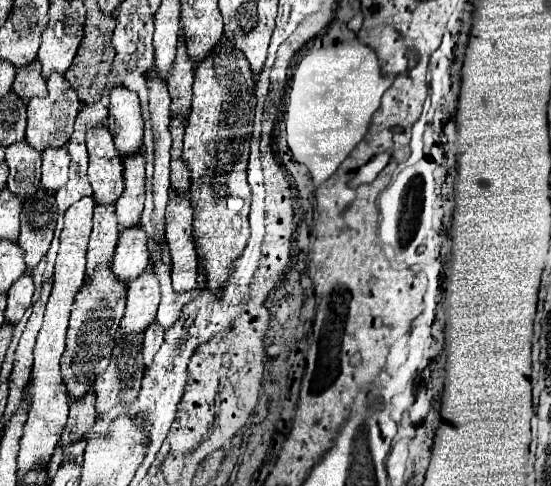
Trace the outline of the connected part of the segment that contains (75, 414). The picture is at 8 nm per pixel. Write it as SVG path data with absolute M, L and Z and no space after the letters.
M88 390L80 400L70 400L70 414L62 432L62 446L68 446L84 438L84 434L94 426L96 422L94 402L96 402L94 390Z

